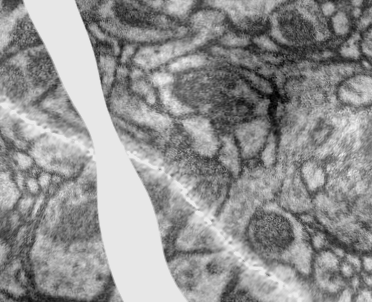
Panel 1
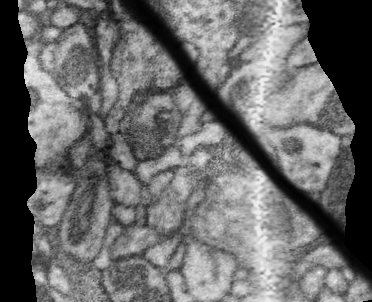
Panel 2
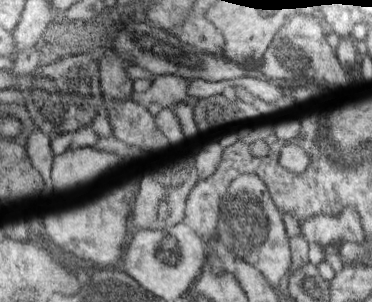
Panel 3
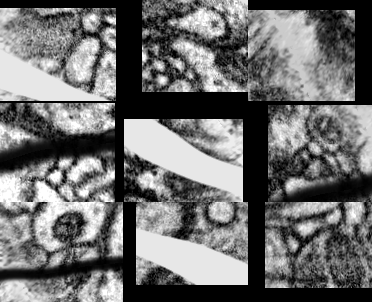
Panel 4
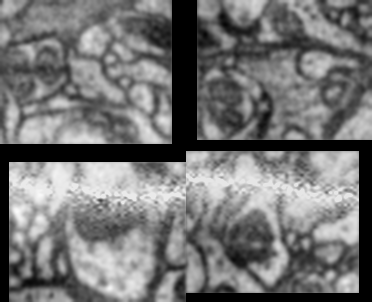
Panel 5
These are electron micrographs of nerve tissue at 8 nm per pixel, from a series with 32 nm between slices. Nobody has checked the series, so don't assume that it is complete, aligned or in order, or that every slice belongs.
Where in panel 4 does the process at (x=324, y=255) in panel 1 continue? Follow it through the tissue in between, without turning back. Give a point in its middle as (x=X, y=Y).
(x=326, y=128)

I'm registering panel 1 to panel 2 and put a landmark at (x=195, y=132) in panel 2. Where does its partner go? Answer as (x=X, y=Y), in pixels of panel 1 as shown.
(x=214, y=133)

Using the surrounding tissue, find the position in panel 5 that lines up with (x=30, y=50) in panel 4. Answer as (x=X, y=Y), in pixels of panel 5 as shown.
(x=64, y=6)

